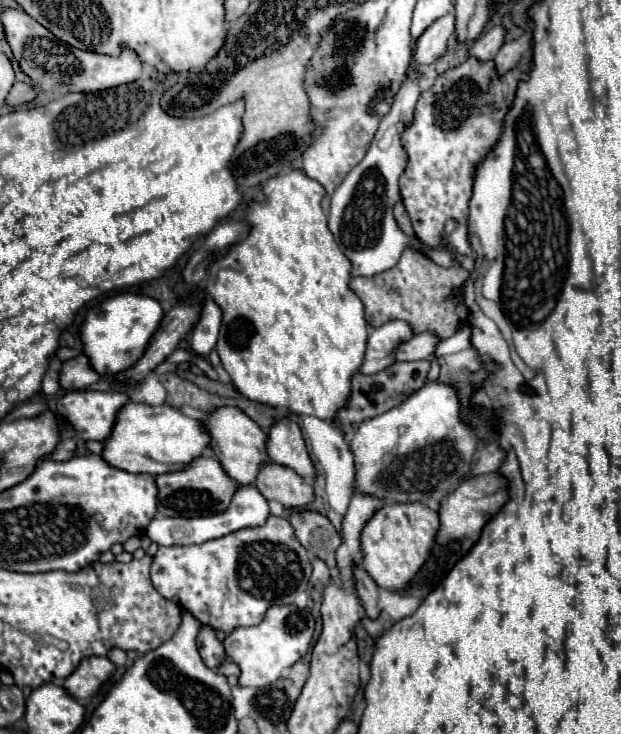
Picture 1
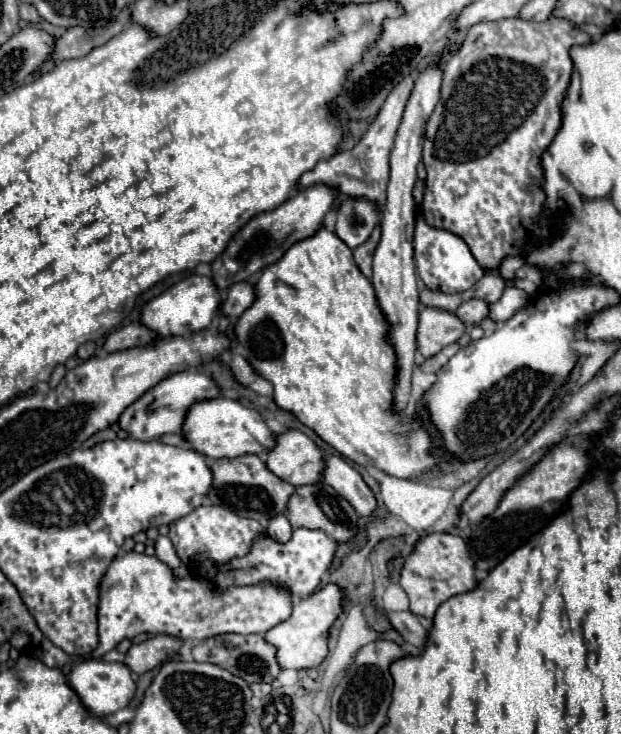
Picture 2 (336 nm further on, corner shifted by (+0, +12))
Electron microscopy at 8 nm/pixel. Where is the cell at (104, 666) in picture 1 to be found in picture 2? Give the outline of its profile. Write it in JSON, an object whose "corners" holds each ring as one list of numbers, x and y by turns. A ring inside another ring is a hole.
{"corners":[[160,634,160,636,152,636,142,644,134,644,126,656,124,656,124,664,136,672,136,674,144,674,156,666,160,666,164,660,176,656,176,650,182,642,178,638]]}

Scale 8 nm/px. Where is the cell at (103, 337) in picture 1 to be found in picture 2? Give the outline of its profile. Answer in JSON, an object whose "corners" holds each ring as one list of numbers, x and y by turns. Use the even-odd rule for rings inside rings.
{"corners":[[188,276,186,280,180,280,178,284,174,284,172,288,152,298,148,304,144,304,140,312,140,322,162,338,186,336,206,328,218,314,218,306,220,306,220,294,216,286,212,286,212,280,208,276]]}

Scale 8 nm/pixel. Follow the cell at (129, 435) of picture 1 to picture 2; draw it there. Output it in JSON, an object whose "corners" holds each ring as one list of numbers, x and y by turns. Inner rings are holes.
{"corners":[[224,396,208,398,204,402,194,402,188,408,188,414,184,418,182,434,194,452,210,460,236,458,242,454,262,454,264,456,274,446,274,434,266,428,262,416,256,410,246,408,242,402,230,400]]}

